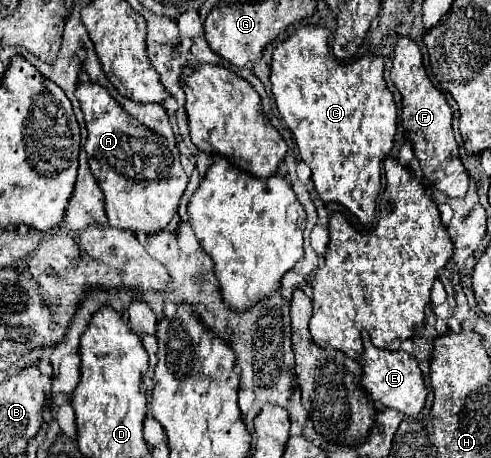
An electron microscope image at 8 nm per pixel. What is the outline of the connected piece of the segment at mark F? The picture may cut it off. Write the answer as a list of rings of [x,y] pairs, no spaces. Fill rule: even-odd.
[[[400,38],[394,50],[394,66],[390,74],[394,86],[402,94],[402,126],[406,140],[412,142],[414,154],[420,162],[420,168],[428,182],[436,186],[448,198],[462,198],[468,192],[468,174],[460,162],[458,144],[452,132],[452,108],[446,102],[444,94],[434,88],[426,68],[422,64],[420,48],[410,38]]]

